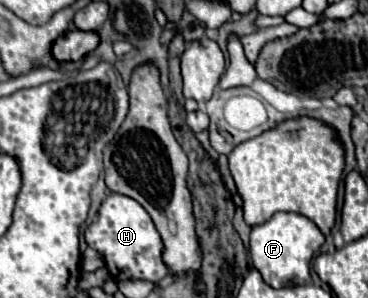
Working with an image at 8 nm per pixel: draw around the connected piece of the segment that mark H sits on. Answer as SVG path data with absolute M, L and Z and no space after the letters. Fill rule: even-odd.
M113 192L101 202L97 222L93 222L85 230L85 242L89 244L89 248L95 248L105 258L105 266L109 268L115 280L141 278L149 282L159 282L169 272L161 260L161 236L151 216L139 202L125 194Z

